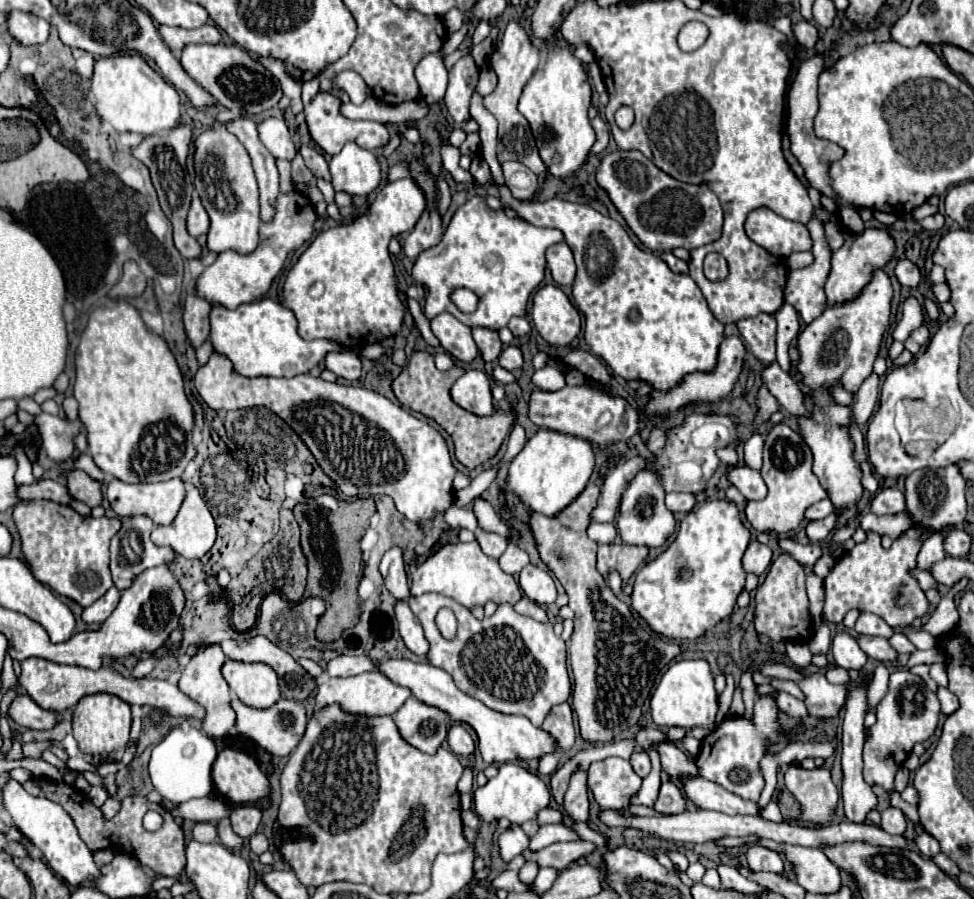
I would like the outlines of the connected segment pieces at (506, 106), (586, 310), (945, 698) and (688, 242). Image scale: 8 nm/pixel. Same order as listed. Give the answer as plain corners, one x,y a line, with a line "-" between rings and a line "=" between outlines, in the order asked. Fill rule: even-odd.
511,21
507,27
505,27
505,33
503,33
503,39
499,41
499,45
495,47
493,55
491,55
491,69
495,71
499,83
495,87
495,91
491,95
485,97
485,109
491,111
495,115
495,119
499,121
499,137
497,137
497,159
499,163
505,163
505,161
519,161
523,163
525,167
529,167
533,173
543,173
545,171
545,165
537,153
537,147
535,147
535,139
533,139
533,133
529,129
529,123
527,119
517,111
517,103
519,103
519,97
523,93
523,87
527,85
527,81
533,77
537,65
539,65
539,51
531,45
525,29
=
499,187
499,193
501,203
511,205
525,221
533,223
535,227
551,227
563,233
577,263
573,299
579,311
585,315
585,341
591,353
599,355
613,371
613,375
619,375
623,379
641,379
651,387
667,391
669,387
675,387
683,375
693,371
711,371
715,367
717,349
725,339
723,323
719,323
709,311
701,289
689,275
673,273
659,255
639,249
615,219
601,215
589,205
563,199
517,201
511,197
511,191
507,187
-
593,239
605,239
605,243
613,247
613,267
609,267
609,275
601,275
601,279
593,279
593,275
589,275
589,267
585,267
585,251
589,251
589,243
593,243
=
939,687
937,697
939,697
939,701
941,701
941,711
943,711
943,715
949,715
949,713
953,713
953,711
957,709
957,697
955,697
947,687
=
619,149
607,153
595,173
595,181
609,195
637,239
651,251
671,251
675,247
695,249
721,237
723,209
717,195
707,185
689,185
669,177
639,151

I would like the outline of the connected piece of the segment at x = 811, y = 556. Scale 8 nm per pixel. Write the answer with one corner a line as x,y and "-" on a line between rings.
781,539
781,541
779,541
779,547
781,547
781,551
783,551
783,553
789,553
789,555
791,555
791,557
795,557
799,563
809,565
809,567
811,567
811,565
821,557
821,553
823,553
821,543
813,543
813,545
799,545
799,543
791,541
791,539

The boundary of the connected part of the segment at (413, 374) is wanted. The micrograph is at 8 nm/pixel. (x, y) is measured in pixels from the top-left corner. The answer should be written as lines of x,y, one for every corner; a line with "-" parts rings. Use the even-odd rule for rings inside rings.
417,351
411,355
409,363
401,369
399,377
395,377
391,381
391,389
401,405
433,419
437,425
441,425
451,435
457,461
471,471
477,465
483,465
485,461
489,461
497,455
505,435
509,433
509,425
513,423
513,413
511,411
495,411
489,417
479,417
479,415
473,415
465,409
461,409
459,405
455,405
449,395
449,387
463,373
465,373
465,369
461,369
457,365
449,371
439,371
433,363
433,355

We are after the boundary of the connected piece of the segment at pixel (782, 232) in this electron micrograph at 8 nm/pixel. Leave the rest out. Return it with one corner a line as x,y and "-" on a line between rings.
769,209
751,211
745,231
751,241
783,259
795,251
809,251
813,247
813,239
803,223
783,219

